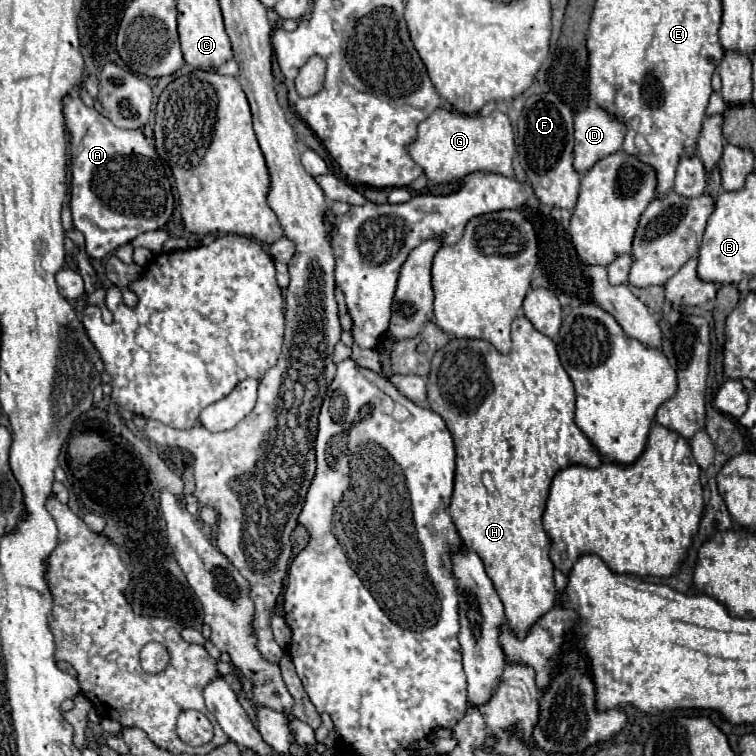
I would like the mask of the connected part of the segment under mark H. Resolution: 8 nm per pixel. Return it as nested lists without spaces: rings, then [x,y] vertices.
[[[520,316],[512,322],[512,350],[508,354],[498,354],[498,350],[484,340],[450,340],[444,348],[440,348],[440,352],[434,354],[432,358],[432,368],[430,368],[430,376],[428,376],[428,402],[430,408],[442,416],[442,420],[446,422],[452,438],[454,438],[454,446],[456,446],[456,476],[454,476],[454,494],[452,494],[452,504],[450,504],[450,516],[452,522],[456,524],[456,530],[460,532],[460,538],[464,542],[464,546],[470,552],[476,552],[486,568],[488,578],[492,580],[504,610],[506,610],[506,620],[508,626],[512,628],[514,636],[524,638],[528,634],[528,630],[548,612],[554,608],[554,600],[556,600],[556,590],[554,590],[554,566],[548,558],[548,548],[550,548],[550,538],[546,536],[546,530],[542,528],[542,514],[546,508],[546,500],[548,500],[548,490],[550,490],[550,482],[556,476],[556,472],[560,472],[562,468],[568,466],[588,466],[588,468],[598,468],[602,464],[600,454],[594,450],[594,446],[590,444],[590,440],[580,432],[580,428],[574,424],[574,384],[568,378],[566,370],[560,364],[558,352],[554,342],[540,334],[528,318]]]

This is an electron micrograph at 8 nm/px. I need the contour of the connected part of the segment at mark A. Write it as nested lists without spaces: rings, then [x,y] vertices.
[[[76,94],[64,96],[62,114],[72,150],[72,224],[84,234],[88,256],[100,260],[138,234],[162,228],[172,216],[174,198],[168,178],[156,170],[156,148],[148,144],[142,130],[116,128]]]

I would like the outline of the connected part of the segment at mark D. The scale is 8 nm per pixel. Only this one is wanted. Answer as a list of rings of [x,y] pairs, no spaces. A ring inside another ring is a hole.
[[[590,106],[574,116],[574,170],[588,172],[598,160],[622,148],[624,124],[616,124],[608,112]]]

